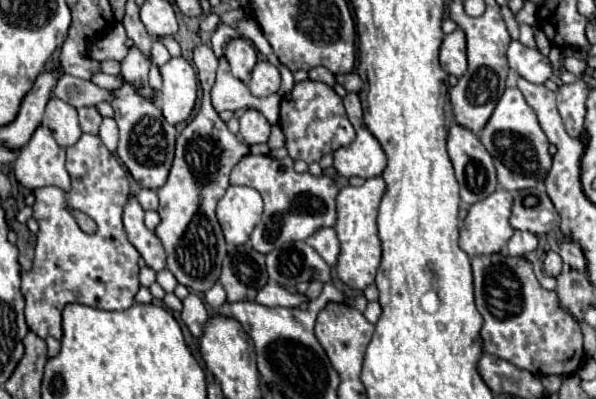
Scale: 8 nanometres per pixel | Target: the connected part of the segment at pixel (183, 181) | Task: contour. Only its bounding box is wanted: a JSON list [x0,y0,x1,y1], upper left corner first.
[155,45,249,293]

